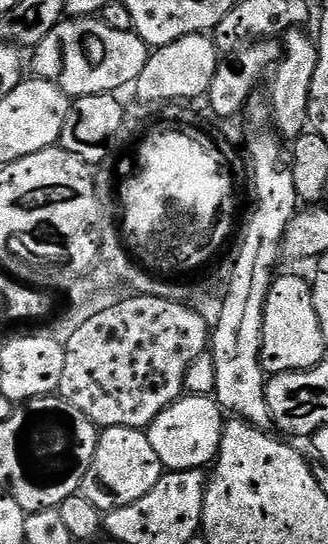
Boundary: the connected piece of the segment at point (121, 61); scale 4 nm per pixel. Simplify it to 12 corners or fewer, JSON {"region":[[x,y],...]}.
{"region":[[63,18],[33,75],[72,98],[114,94],[144,70],[138,33]]}

